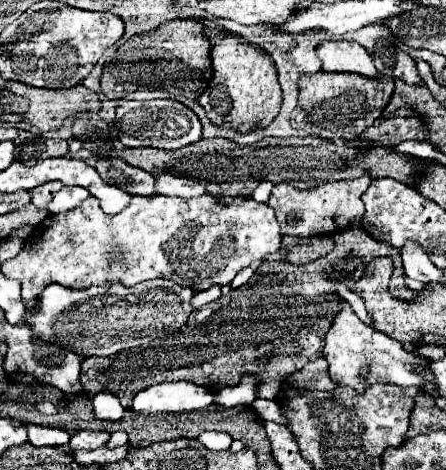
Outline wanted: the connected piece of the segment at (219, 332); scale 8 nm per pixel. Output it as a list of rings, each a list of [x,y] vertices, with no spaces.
[[[349,229],[335,233],[335,249],[313,263],[261,263],[243,287],[231,289],[229,295],[223,295],[217,301],[193,311],[187,325],[183,325],[179,333],[167,335],[139,349],[115,353],[111,357],[87,357],[81,365],[85,395],[93,397],[107,391],[117,395],[119,401],[129,407],[127,403],[135,397],[135,393],[163,381],[191,381],[211,389],[211,393],[217,393],[223,387],[237,385],[241,373],[253,365],[253,359],[263,357],[263,369],[257,369],[261,377],[257,397],[275,399],[287,375],[303,369],[305,361],[323,357],[323,339],[331,325],[329,319],[323,317],[339,311],[339,295],[335,289],[321,289],[321,281],[335,279],[347,283],[349,277],[359,279],[363,267],[375,257],[389,257],[393,261],[395,271],[391,275],[391,295],[401,301],[415,301],[415,291],[405,285],[401,253],[371,239],[363,229]]]

